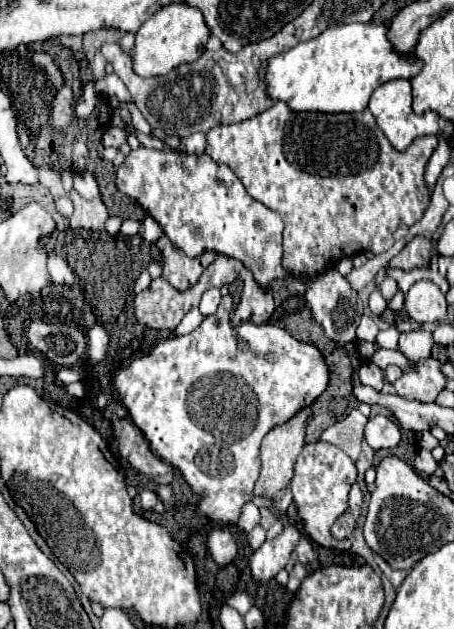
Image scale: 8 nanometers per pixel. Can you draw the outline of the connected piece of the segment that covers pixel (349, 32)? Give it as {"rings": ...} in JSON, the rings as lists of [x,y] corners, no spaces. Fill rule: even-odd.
{"rings":[[[348,23],[322,31],[318,37],[268,59],[266,95],[284,101],[292,111],[354,113],[368,105],[372,91],[392,79],[410,79],[418,73],[420,61],[394,53],[386,37],[386,25]]]}

